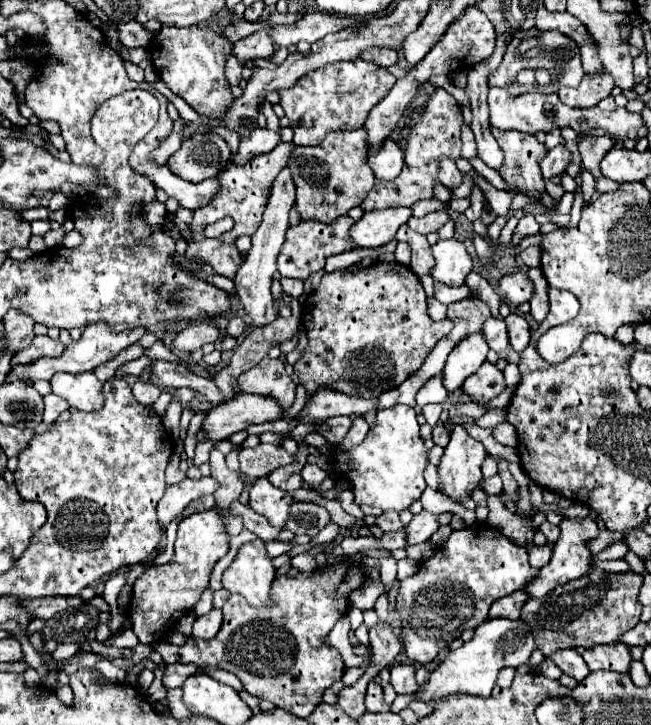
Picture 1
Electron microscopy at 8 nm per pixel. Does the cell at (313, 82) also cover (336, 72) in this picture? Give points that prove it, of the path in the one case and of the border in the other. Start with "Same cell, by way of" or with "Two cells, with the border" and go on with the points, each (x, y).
Same cell, by way of (324, 82)

